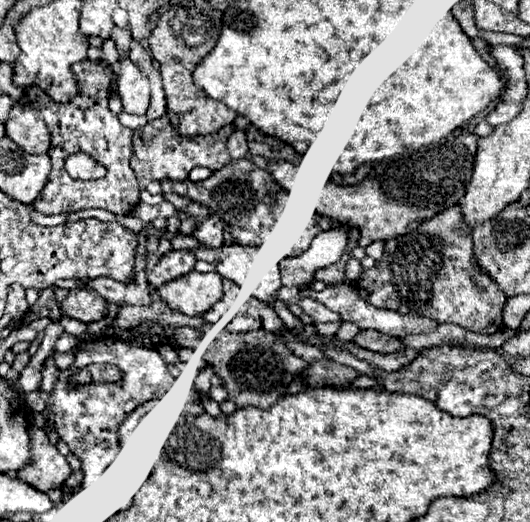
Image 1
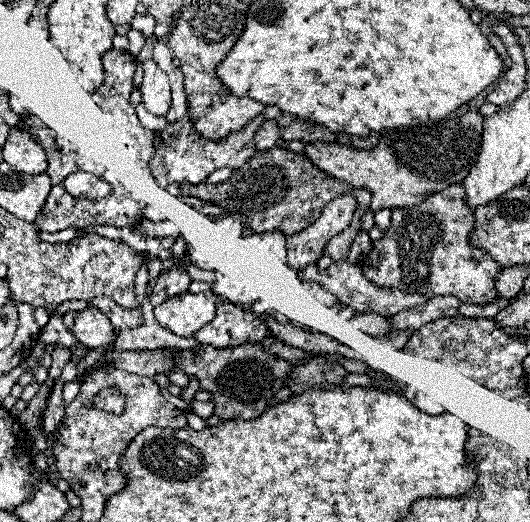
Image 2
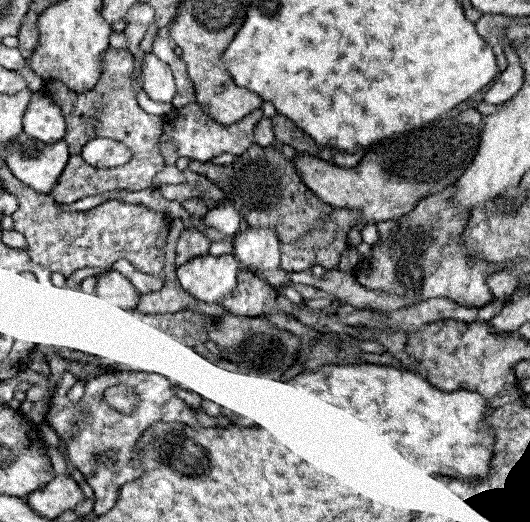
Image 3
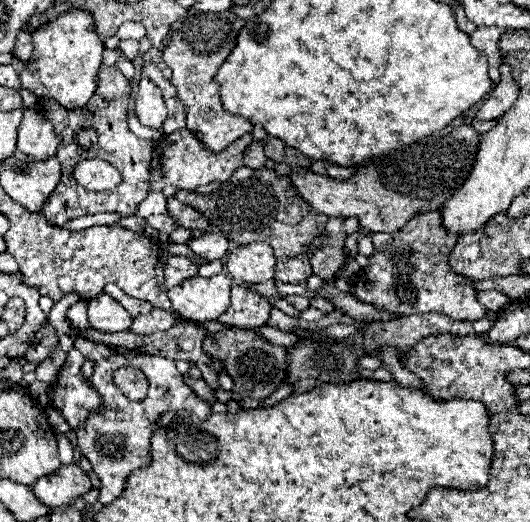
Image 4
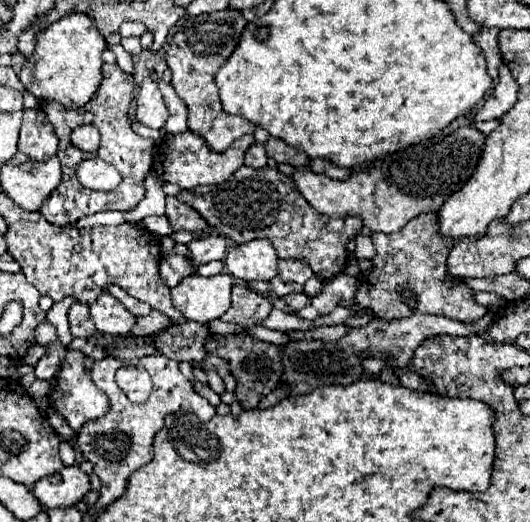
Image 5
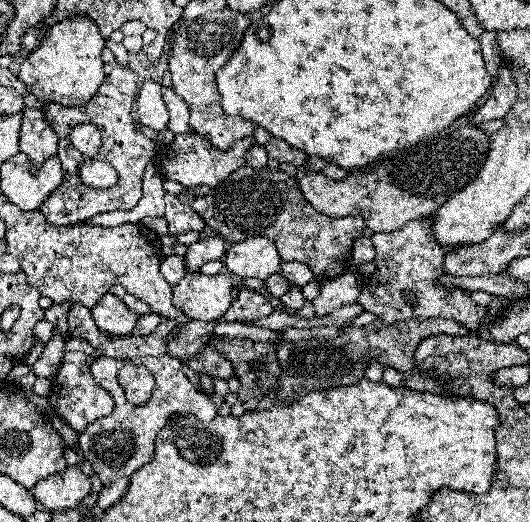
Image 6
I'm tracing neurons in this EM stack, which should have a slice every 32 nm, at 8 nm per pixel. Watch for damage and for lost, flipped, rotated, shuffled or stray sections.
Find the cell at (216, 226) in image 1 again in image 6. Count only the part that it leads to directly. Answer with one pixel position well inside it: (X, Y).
(198, 254)

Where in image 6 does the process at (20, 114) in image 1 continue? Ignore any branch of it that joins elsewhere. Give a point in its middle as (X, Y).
(38, 141)

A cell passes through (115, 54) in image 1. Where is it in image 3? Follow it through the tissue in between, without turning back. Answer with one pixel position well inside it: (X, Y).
(135, 33)

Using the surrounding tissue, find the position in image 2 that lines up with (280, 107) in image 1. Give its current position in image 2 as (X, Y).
(311, 91)

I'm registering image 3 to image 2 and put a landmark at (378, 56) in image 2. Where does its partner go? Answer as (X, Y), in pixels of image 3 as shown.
(371, 58)

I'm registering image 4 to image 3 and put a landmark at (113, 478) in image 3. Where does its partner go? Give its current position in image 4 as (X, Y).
(119, 466)

